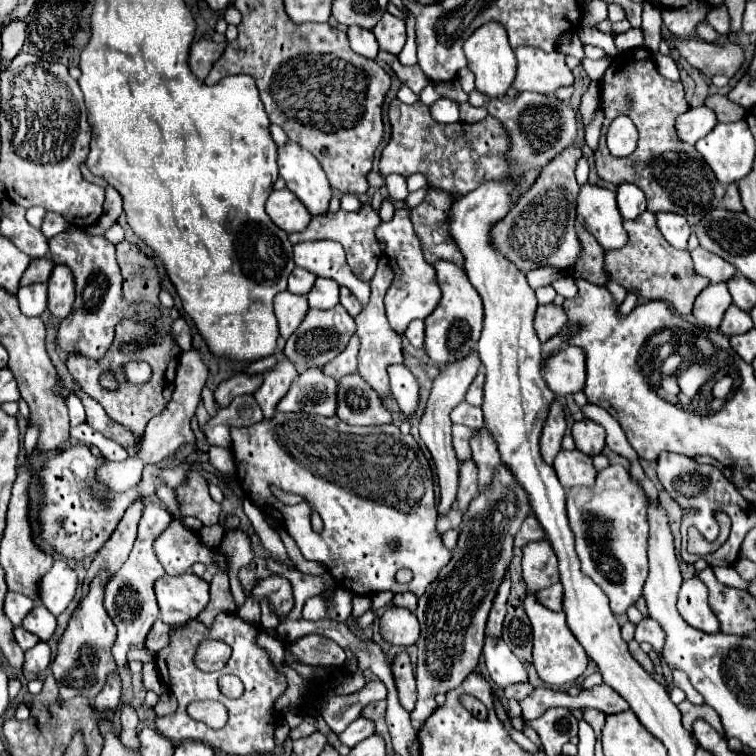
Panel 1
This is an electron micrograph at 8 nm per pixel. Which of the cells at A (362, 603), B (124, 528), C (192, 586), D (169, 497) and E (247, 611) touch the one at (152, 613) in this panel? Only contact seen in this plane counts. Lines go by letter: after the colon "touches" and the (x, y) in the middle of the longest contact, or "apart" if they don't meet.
A: apart
B: touches (134, 541)
C: touches (155, 594)
D: touches (164, 506)
E: apart

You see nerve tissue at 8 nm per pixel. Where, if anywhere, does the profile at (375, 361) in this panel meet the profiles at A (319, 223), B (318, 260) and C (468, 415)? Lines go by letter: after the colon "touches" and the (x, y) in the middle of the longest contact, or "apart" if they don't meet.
A: touches (375, 268)
B: touches (369, 294)
C: apart

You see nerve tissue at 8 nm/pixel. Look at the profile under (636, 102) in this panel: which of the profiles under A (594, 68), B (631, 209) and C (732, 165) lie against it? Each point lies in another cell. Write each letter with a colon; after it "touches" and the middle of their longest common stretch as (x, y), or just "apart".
A: touches (606, 69)
B: touches (640, 188)
C: touches (709, 166)

